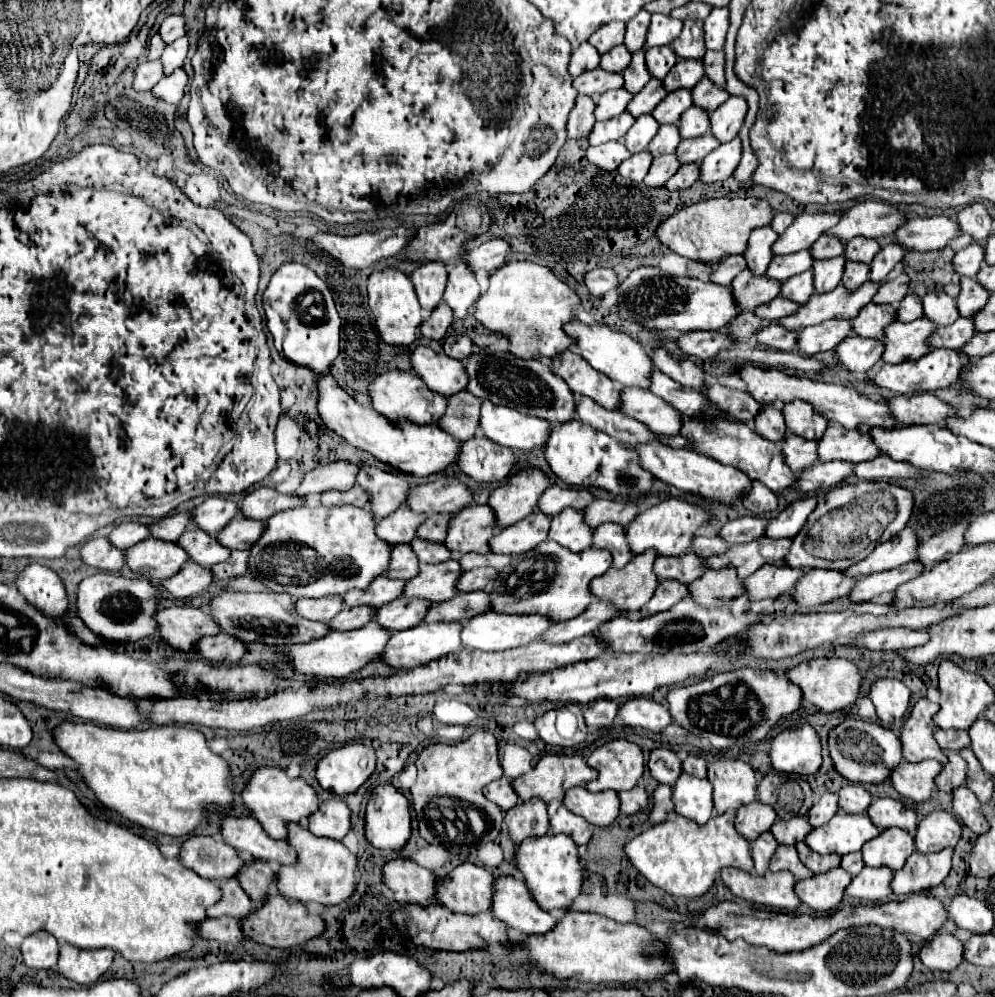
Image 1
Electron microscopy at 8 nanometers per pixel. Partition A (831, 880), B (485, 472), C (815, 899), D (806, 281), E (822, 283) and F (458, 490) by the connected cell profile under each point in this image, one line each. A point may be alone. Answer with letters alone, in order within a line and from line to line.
A C
B
D
E
F

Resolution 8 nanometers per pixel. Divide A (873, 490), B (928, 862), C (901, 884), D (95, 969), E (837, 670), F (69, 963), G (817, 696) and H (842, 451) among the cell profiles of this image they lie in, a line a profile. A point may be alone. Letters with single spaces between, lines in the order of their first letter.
A
B C
D F
E G
H

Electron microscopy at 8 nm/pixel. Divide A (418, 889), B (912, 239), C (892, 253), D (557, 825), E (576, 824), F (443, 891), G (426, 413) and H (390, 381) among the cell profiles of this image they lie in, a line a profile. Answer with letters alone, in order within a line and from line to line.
A
B
C
D E
F
G H

